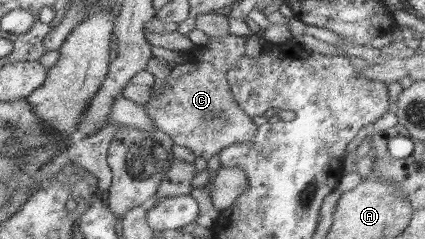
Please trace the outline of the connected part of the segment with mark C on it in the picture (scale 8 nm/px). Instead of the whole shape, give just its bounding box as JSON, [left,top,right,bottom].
[141,34,258,160]

